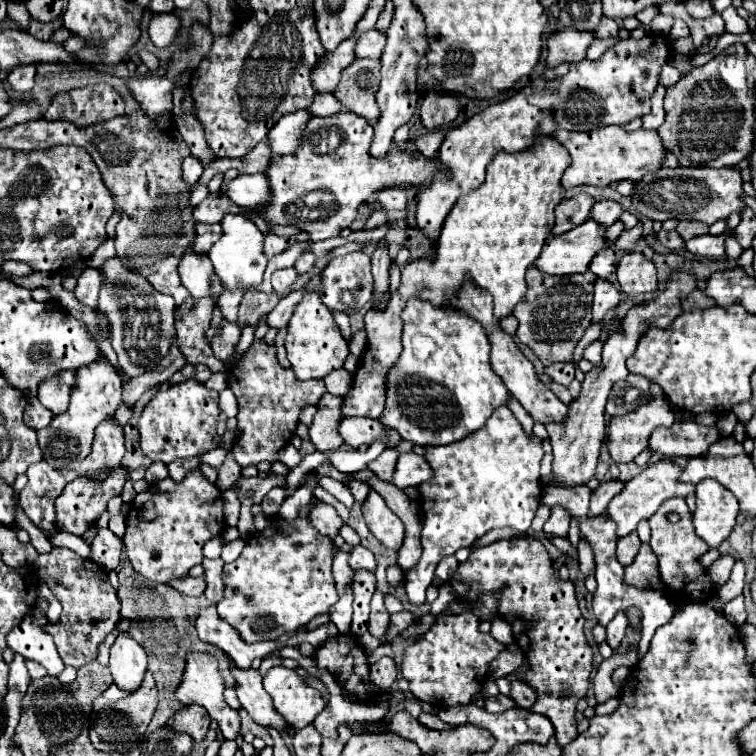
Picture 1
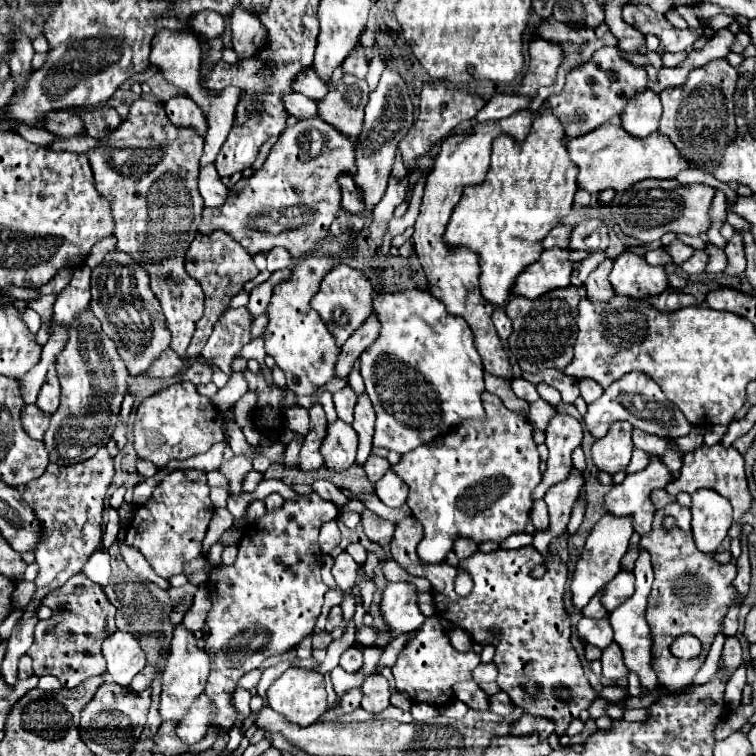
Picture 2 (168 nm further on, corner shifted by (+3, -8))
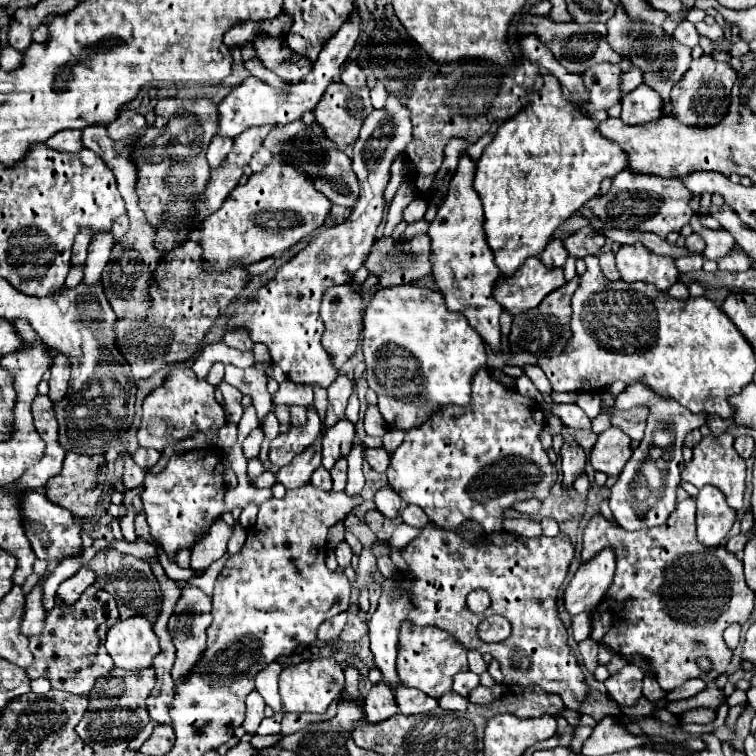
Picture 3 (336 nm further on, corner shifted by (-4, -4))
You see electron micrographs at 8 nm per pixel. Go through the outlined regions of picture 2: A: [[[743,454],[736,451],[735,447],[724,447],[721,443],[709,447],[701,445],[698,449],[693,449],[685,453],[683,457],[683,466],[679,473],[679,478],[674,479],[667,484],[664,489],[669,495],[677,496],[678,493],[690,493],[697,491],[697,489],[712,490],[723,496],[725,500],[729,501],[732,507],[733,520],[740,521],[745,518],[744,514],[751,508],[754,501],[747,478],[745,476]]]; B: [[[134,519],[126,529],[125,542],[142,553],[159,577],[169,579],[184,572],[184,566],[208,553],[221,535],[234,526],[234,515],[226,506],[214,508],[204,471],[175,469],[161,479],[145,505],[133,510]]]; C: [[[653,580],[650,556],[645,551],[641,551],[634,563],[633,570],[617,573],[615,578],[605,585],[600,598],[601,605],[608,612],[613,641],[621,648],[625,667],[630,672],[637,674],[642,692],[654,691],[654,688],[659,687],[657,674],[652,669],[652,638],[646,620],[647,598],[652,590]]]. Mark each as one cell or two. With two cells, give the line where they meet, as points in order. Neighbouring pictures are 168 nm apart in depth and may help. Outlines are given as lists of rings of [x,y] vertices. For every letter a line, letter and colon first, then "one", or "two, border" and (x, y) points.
A: one
B: two, border (214, 508), (212, 516), (208, 521), (207, 531), (200, 545), (201, 555)
C: two, border (632, 571), (634, 576), (632, 594), (608, 614)

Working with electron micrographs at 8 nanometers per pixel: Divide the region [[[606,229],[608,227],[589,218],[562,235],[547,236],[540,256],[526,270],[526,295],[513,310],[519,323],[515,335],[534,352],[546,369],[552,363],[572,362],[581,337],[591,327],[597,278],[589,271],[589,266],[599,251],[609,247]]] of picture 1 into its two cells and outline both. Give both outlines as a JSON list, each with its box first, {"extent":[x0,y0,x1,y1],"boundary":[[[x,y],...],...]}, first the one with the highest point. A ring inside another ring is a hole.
[{"extent":[535,218,609,276],"boundary":[[[589,218],[586,222],[572,228],[571,231],[565,231],[562,235],[547,236],[540,256],[536,259],[535,267],[552,276],[580,274],[589,271],[592,259],[595,259],[599,251],[609,247],[608,241],[606,241],[606,229],[608,227],[601,226],[595,219]]]},{"extent":[514,265,596,369],"boundary":[[[529,265],[525,279],[528,283],[526,295],[514,307],[518,328],[516,337],[527,345],[546,369],[552,363],[572,362],[581,337],[591,327],[593,317],[593,296],[596,275],[590,271],[572,275],[550,275]]]}]

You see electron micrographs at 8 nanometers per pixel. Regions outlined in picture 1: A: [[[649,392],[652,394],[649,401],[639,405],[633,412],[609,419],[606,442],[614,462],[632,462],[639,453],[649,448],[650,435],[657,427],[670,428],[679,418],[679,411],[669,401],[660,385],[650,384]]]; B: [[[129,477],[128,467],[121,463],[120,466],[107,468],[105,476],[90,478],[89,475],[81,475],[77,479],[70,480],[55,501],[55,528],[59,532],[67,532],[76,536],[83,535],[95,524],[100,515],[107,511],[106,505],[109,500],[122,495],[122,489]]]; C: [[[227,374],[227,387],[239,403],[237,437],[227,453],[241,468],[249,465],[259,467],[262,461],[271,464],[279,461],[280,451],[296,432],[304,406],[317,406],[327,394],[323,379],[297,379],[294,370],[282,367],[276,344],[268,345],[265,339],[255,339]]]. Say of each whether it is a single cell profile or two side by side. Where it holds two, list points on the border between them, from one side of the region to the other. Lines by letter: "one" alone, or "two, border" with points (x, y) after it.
A: one
B: one
C: one

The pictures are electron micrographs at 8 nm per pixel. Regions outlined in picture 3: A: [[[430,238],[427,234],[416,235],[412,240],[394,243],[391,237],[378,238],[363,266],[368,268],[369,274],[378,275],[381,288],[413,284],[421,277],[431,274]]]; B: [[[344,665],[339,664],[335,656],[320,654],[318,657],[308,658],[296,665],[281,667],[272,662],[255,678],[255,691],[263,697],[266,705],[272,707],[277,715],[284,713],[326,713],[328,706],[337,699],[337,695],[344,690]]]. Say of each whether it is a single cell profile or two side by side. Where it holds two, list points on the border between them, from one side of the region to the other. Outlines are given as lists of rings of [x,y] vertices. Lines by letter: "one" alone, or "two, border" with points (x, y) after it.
A: one
B: two, border (282, 668), (278, 676), (278, 694), (283, 712)

